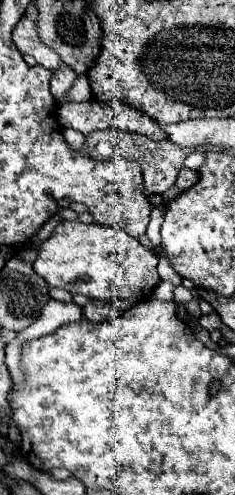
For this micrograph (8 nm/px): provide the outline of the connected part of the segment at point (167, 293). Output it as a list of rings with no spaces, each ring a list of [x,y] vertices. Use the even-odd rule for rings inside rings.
[[[161,281],[161,283],[157,285],[157,289],[155,289],[153,295],[155,295],[157,299],[161,299],[161,301],[171,301],[171,299],[173,299],[173,285],[167,283],[167,281]]]

